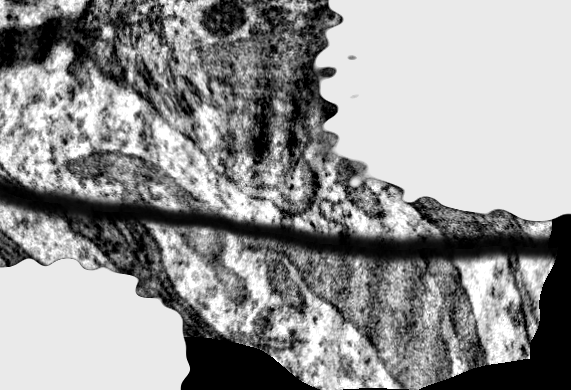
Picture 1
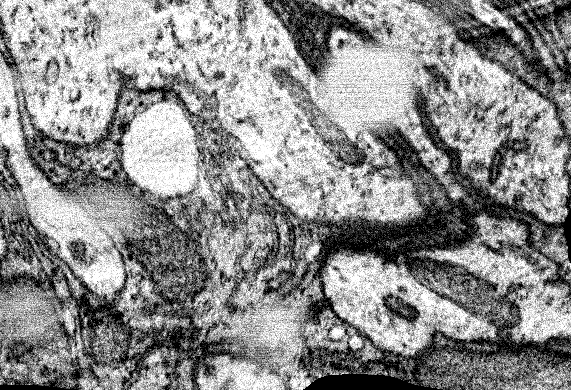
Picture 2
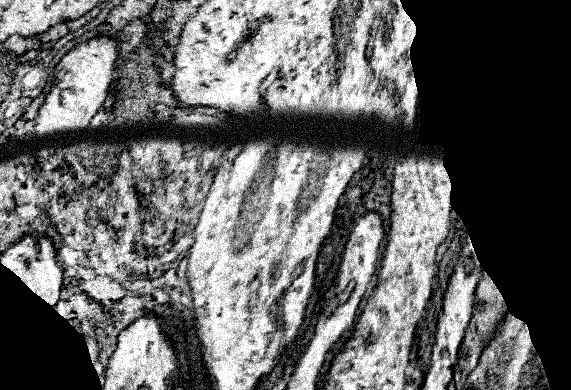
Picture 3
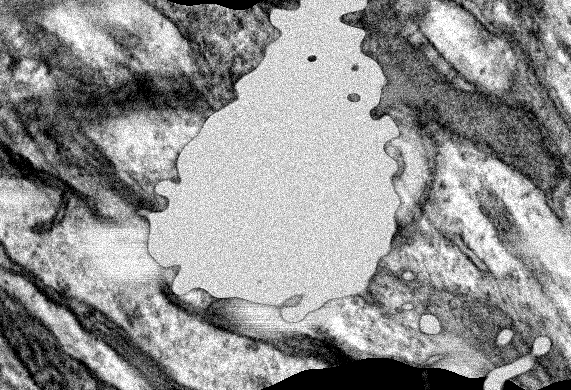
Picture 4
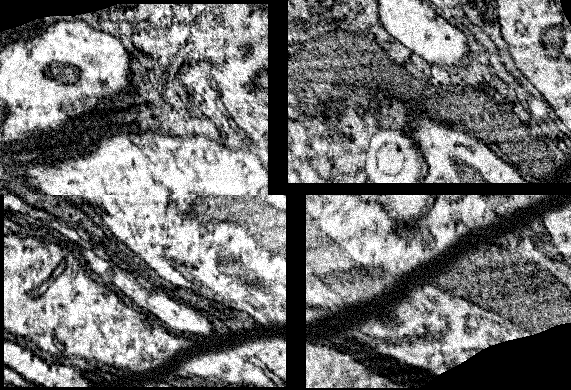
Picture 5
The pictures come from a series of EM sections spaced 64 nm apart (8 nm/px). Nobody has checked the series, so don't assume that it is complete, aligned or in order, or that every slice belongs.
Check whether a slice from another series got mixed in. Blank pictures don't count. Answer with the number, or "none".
none

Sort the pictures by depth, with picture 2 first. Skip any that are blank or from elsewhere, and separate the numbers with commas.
2, 3, 4, 5, 1

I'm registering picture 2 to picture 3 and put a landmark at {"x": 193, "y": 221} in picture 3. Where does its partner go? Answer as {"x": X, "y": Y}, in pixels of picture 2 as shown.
{"x": 274, "y": 207}

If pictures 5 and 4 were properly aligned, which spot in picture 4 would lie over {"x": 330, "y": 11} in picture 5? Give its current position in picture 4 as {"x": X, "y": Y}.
{"x": 368, "y": 15}

